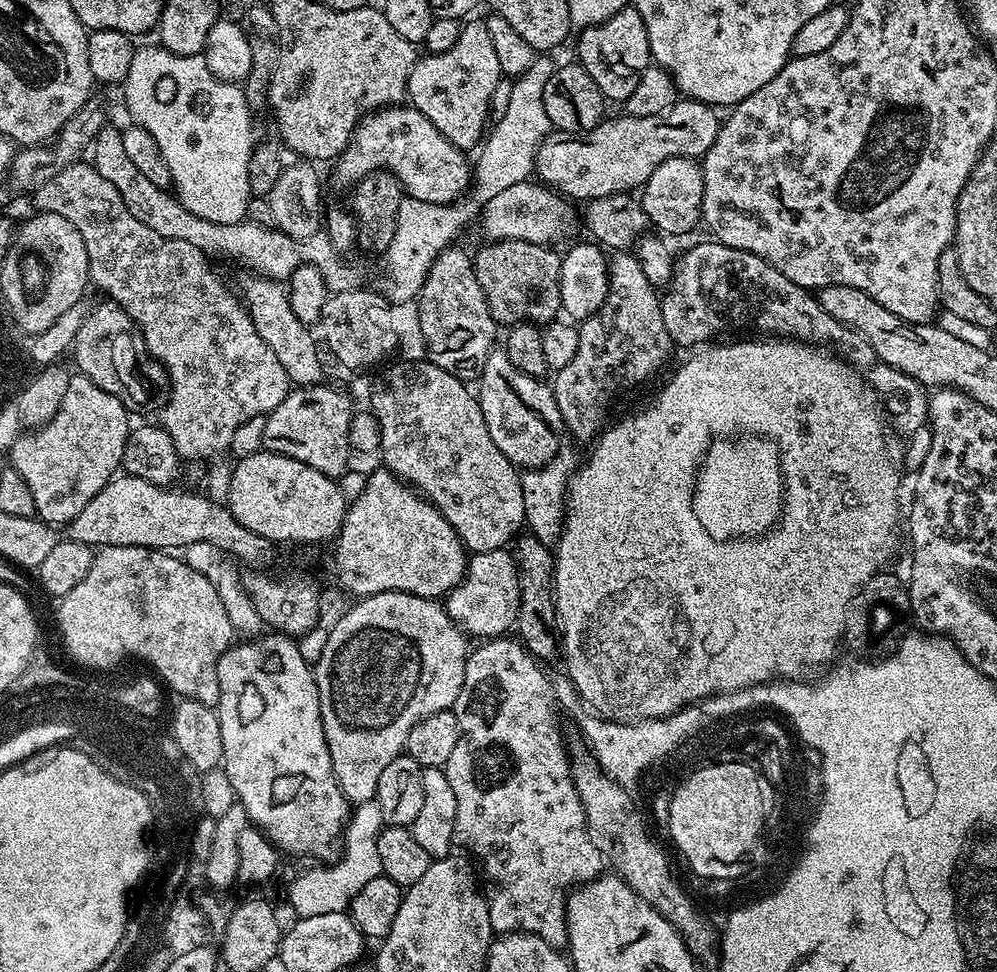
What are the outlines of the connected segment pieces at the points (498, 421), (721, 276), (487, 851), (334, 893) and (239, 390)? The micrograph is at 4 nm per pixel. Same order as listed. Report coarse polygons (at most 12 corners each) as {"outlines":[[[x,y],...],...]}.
{"outlines":[[[496,346],[478,377],[494,446],[520,470],[562,441],[551,383]],[[712,238],[675,257],[660,309],[677,345],[723,332],[833,349],[926,462],[925,385],[882,362],[809,289]],[[468,653],[443,766],[493,933],[568,942],[601,871],[556,692]],[[375,799],[353,807],[340,858],[288,890],[298,918],[347,911],[382,874]],[[96,166],[34,193],[168,371],[185,461],[288,397],[239,295]]]}

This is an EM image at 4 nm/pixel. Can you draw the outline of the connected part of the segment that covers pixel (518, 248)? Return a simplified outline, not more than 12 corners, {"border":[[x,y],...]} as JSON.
{"border":[[493,240],[476,277],[497,325],[559,317],[555,247]]}

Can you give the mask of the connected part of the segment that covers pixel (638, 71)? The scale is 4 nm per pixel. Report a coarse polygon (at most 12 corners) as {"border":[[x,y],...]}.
{"border":[[631,6],[579,33],[576,56],[605,101],[634,94],[652,60]]}

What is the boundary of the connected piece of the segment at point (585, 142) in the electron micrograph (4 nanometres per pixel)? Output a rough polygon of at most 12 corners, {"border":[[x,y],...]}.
{"border":[[701,100],[551,131],[537,179],[573,201],[641,189],[703,158],[722,123]]}

